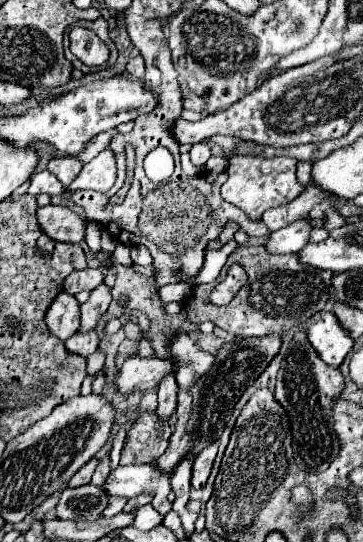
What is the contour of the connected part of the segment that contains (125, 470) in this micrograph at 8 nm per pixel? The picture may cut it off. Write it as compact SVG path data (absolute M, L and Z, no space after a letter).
M155 463L117 467L107 477L103 489L107 489L109 495L123 495L127 499L133 495L139 495L139 493L151 493L153 507L161 515L165 515L171 509L171 503L167 501L167 495L171 491L169 475L159 473L159 469L155 469Z

